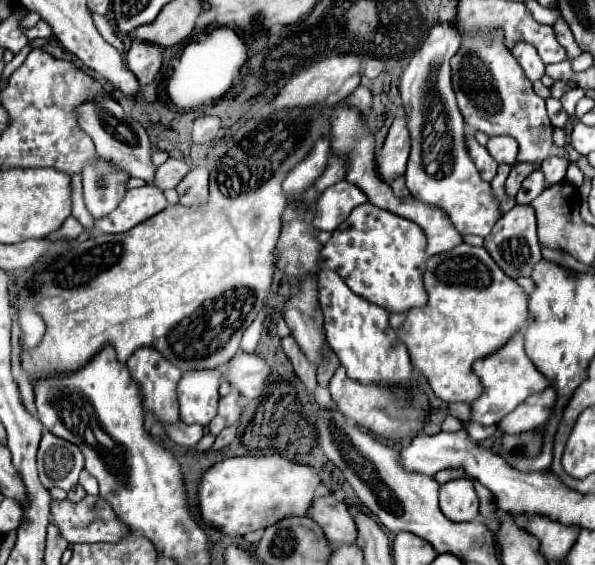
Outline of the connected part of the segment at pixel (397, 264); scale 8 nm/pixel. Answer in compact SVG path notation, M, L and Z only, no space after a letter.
M364 203L332 233L332 239L320 253L320 267L334 269L352 291L370 303L390 313L406 313L428 303L428 293L422 283L426 259L426 235L414 221Z

